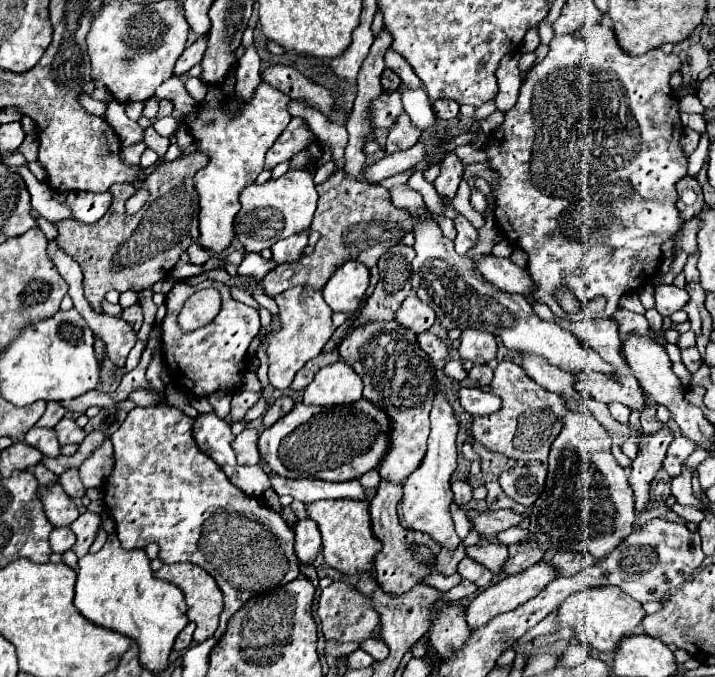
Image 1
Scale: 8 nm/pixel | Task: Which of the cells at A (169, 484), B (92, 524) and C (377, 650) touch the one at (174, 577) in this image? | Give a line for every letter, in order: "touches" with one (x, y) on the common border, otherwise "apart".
A: touches (212, 578)
B: apart
C: apart

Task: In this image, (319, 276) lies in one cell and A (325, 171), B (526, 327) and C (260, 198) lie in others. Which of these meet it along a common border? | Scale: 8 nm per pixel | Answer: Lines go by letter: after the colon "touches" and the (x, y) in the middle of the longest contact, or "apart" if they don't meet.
A: touches (327, 178)
B: touches (397, 207)
C: touches (315, 208)

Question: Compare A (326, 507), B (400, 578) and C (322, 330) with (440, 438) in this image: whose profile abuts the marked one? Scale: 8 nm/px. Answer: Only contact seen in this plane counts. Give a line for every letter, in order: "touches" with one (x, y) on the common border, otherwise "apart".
A: apart
B: touches (427, 534)
C: apart

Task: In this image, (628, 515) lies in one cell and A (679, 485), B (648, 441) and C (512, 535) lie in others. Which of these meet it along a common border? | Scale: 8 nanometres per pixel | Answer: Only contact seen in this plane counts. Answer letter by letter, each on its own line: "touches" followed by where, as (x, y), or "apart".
A: apart
B: touches (632, 490)
C: touches (529, 531)

